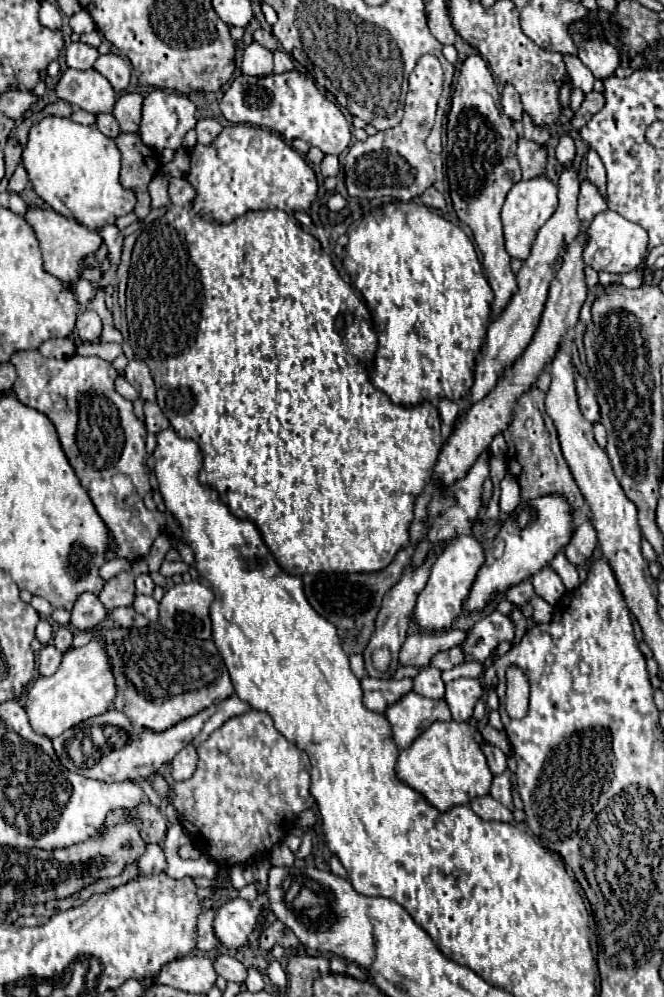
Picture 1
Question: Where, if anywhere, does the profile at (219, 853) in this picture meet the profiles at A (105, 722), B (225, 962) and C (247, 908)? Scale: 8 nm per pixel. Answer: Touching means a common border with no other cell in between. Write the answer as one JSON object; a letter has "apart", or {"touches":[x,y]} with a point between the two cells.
{"A":{"touches":[222,724]},"B":"apart","C":"apart"}

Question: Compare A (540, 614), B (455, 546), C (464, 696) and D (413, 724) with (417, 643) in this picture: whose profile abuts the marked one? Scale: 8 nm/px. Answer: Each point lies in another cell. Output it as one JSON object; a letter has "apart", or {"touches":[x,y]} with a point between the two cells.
{"A":"apart","B":{"touches":[437,631]},"C":"apart","D":"apart"}

